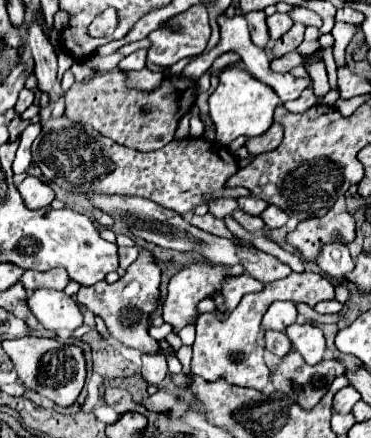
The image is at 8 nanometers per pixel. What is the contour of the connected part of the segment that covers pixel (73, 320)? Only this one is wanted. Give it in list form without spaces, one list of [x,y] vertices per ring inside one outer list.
[[[37,289],[27,297],[27,307],[49,331],[75,331],[83,325],[83,313],[79,305],[63,291]]]

